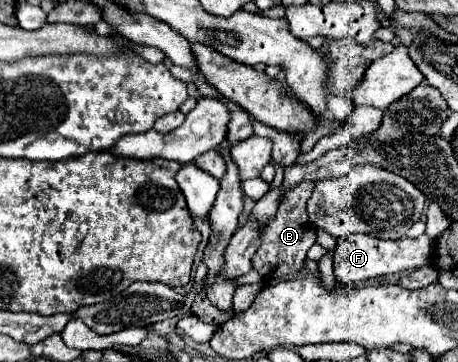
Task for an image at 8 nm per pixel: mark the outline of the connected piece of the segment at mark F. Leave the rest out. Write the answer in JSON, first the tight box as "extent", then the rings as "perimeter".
{"extent":[334,234,434,284],"perimeter":[[[350,234],[346,240],[338,242],[334,250],[334,276],[338,284],[358,284],[370,278],[382,278],[396,272],[414,272],[416,268],[430,262],[434,252],[434,238],[422,234],[420,238],[402,238],[402,240],[380,240],[366,234]]]}

